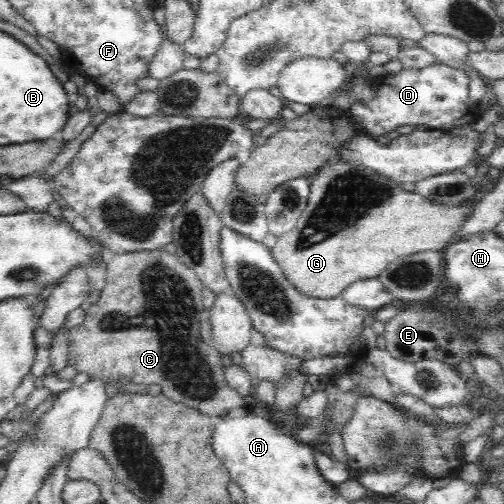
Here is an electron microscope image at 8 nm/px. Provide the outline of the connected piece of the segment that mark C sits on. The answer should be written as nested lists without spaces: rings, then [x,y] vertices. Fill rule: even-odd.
[[[158,248],[109,256],[109,259],[106,261],[105,271],[106,284],[100,290],[98,300],[84,310],[84,322],[81,322],[76,328],[67,330],[66,341],[68,344],[69,367],[72,367],[77,373],[86,373],[86,376],[90,377],[90,380],[103,380],[106,384],[110,384],[112,381],[120,381],[121,379],[126,379],[126,381],[131,381],[134,384],[145,384],[145,386],[148,384],[158,384],[162,389],[161,394],[171,402],[182,404],[186,408],[192,408],[212,419],[228,416],[231,413],[245,409],[243,399],[228,386],[225,368],[221,362],[221,355],[212,345],[206,345],[200,337],[199,318],[203,312],[203,285],[194,270],[184,266],[184,263],[176,255],[170,254],[162,248]]]

